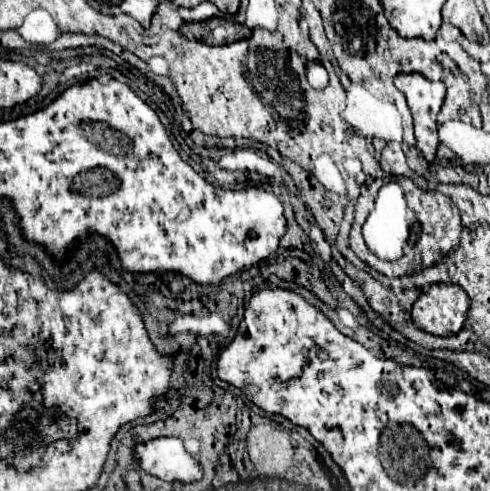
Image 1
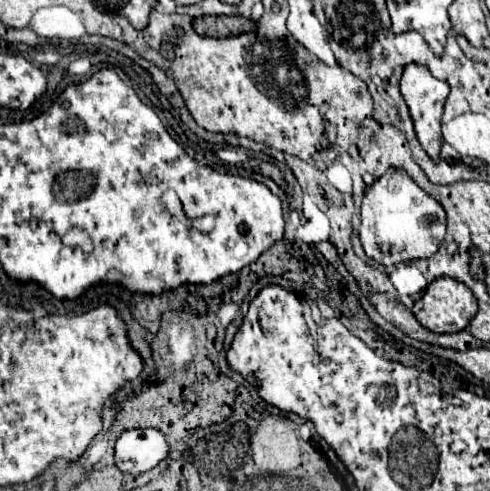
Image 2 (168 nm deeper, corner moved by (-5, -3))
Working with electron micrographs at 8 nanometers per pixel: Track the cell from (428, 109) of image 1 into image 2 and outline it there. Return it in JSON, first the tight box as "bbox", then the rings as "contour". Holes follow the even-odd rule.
{"bbox":[401,63,449,161],"contour":[[[409,63],[403,71],[401,77],[401,95],[411,111],[411,119],[413,119],[413,127],[417,133],[417,139],[421,143],[421,147],[427,151],[427,155],[433,161],[439,161],[439,151],[443,145],[443,137],[441,137],[441,115],[443,115],[443,105],[445,99],[449,95],[449,85],[441,79],[435,79],[427,67],[417,65],[417,63]]]}

